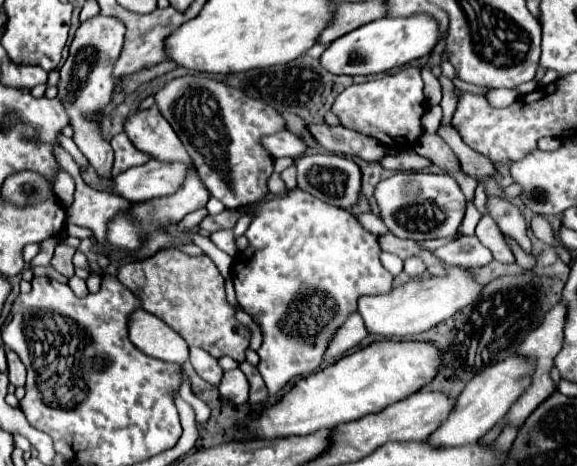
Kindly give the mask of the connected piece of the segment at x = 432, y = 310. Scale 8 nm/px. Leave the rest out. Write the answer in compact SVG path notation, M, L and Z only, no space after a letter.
M449 267L445 275L437 277L419 277L409 279L407 283L391 289L385 295L375 297L361 297L359 299L359 313L365 321L365 327L373 335L383 337L409 337L431 329L433 325L453 317L463 307L471 305L483 291L483 285L475 281L469 269Z

